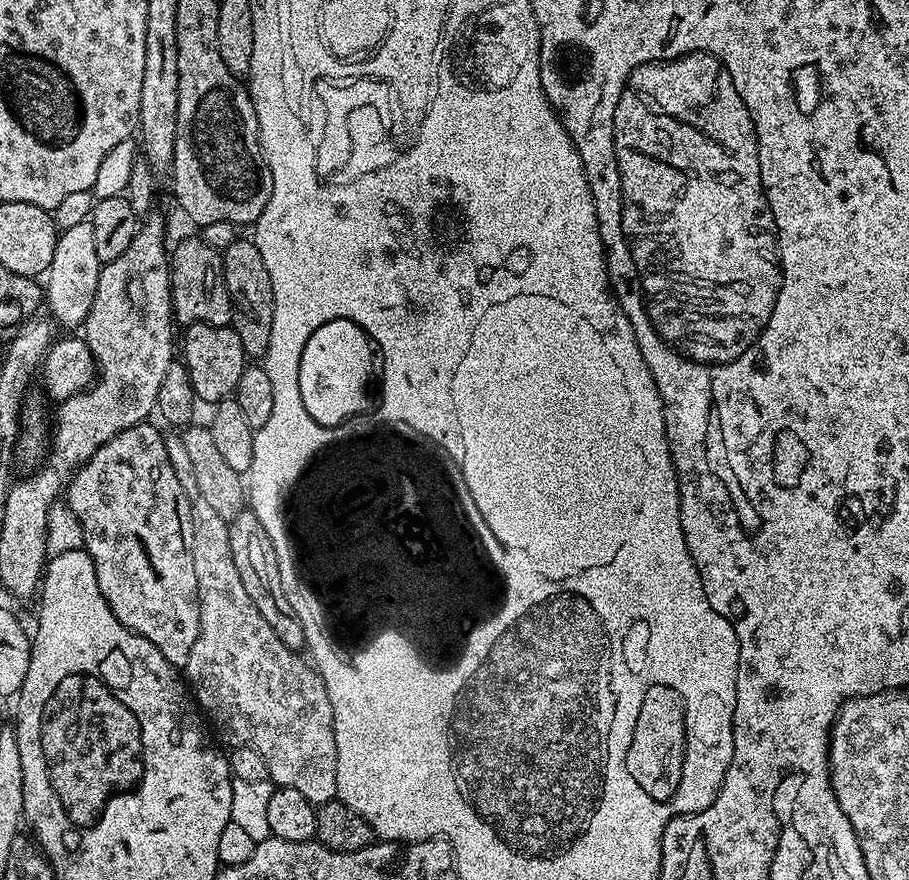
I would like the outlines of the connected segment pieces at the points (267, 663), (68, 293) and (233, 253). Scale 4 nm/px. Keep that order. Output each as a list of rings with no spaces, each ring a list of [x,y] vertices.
[[[197,500],[192,506],[192,525],[194,526],[194,578],[198,578],[198,598],[200,599],[200,629],[198,638],[194,642],[194,650],[190,650],[190,658],[186,665],[186,680],[194,693],[194,699],[201,709],[206,713],[207,719],[213,720],[216,724],[221,724],[230,735],[236,736],[237,745],[248,744],[262,758],[266,758],[266,770],[268,780],[278,788],[289,788],[298,790],[302,798],[306,798],[313,806],[319,806],[337,799],[336,795],[336,743],[334,742],[334,714],[330,706],[328,691],[324,685],[324,680],[316,671],[315,667],[307,659],[300,657],[299,651],[288,648],[278,634],[270,628],[270,622],[258,612],[258,606],[250,602],[250,594],[246,594],[246,586],[242,586],[242,578],[238,578],[238,569],[234,566],[234,558],[230,558],[230,534],[228,533],[229,521],[218,514],[218,510],[210,510],[210,506],[205,500]]]
[[[91,219],[86,222],[78,222],[78,226],[70,226],[70,230],[60,232],[54,246],[54,258],[50,262],[46,273],[46,308],[51,319],[64,330],[76,330],[83,325],[84,320],[90,314],[90,306],[94,306],[94,290],[98,290],[98,278],[102,265],[98,258],[98,246],[94,246],[94,226]]]
[[[237,238],[222,252],[224,258],[224,281],[232,303],[231,328],[242,338],[245,357],[262,358],[270,346],[270,334],[274,326],[274,294],[270,286],[270,274],[258,246],[251,240]]]

